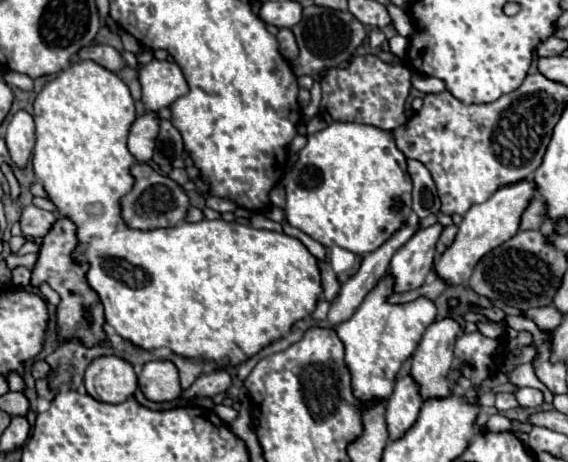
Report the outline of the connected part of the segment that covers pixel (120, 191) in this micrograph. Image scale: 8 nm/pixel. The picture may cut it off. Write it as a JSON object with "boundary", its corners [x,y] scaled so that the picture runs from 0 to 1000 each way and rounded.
{"boundary":[[[165,132],[127,136],[116,154],[92,167],[60,219],[60,374],[85,413],[88,435],[102,448],[102,461],[123,465],[137,487],[141,530],[134,556],[158,569],[155,613],[176,639],[187,699],[208,725],[250,755],[296,751],[317,773],[356,777],[380,794],[391,794],[391,773],[398,773],[405,794],[419,794],[479,738],[507,725],[521,695],[556,669],[570,630],[560,561],[521,513],[458,500],[394,474],[317,483],[275,500],[225,496],[211,478],[208,431],[222,422],[236,396],[225,374],[236,335],[222,318],[236,258],[236,214],[225,184],[204,158]]]}

